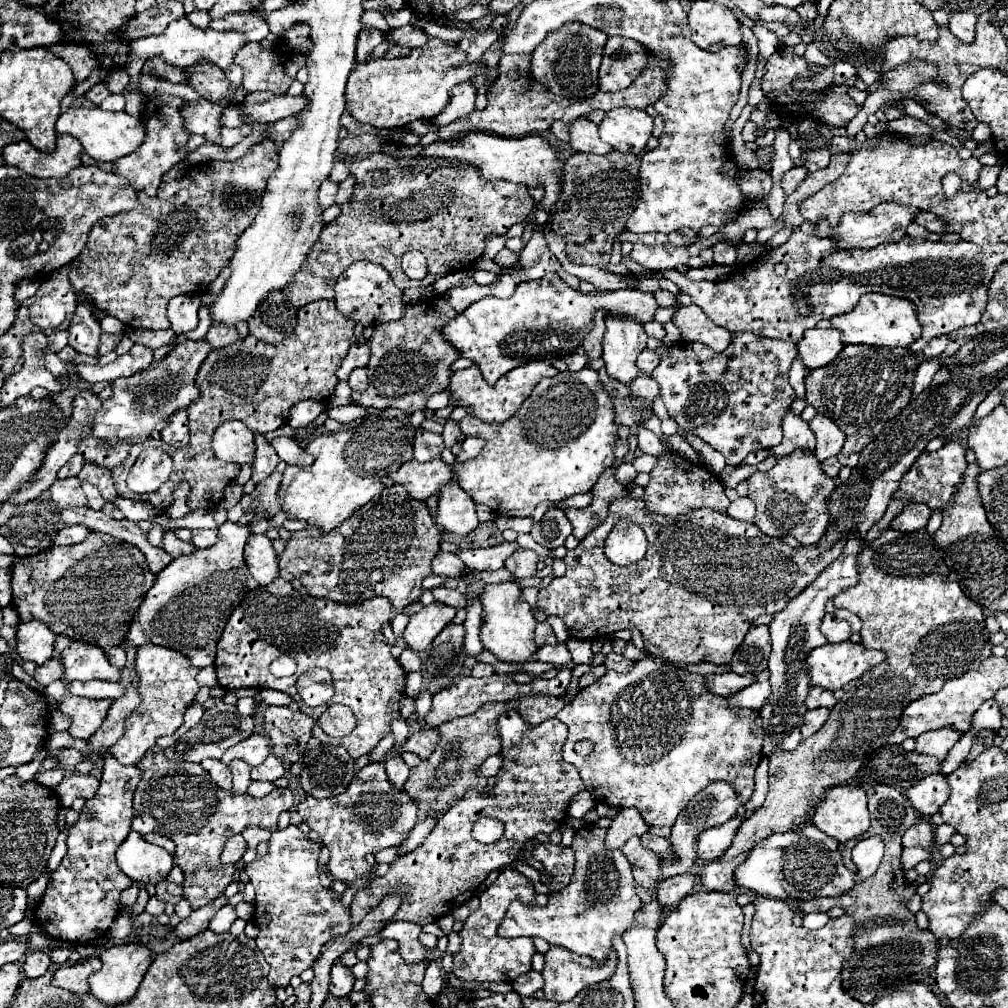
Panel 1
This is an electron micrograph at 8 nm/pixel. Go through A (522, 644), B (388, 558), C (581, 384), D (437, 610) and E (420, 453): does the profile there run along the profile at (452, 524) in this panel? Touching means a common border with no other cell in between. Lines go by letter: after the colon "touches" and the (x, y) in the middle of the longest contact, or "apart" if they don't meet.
A: apart
B: touches (437, 523)
C: touches (465, 491)
D: apart
E: apart

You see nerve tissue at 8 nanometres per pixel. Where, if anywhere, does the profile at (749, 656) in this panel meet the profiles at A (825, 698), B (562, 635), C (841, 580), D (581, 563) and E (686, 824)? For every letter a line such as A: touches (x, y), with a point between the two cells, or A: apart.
A: apart
B: apart
C: touches (771, 646)
D: touches (738, 646)
E: apart

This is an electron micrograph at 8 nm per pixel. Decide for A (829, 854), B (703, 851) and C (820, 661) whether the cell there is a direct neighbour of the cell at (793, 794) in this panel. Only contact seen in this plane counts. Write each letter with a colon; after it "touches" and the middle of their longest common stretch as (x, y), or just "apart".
A: touches (757, 843)
B: touches (729, 845)
C: touches (875, 665)

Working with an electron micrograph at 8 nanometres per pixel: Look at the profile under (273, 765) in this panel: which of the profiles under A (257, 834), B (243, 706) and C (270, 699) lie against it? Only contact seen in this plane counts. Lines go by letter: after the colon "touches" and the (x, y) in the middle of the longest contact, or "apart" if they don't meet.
A: apart
B: apart
C: apart

